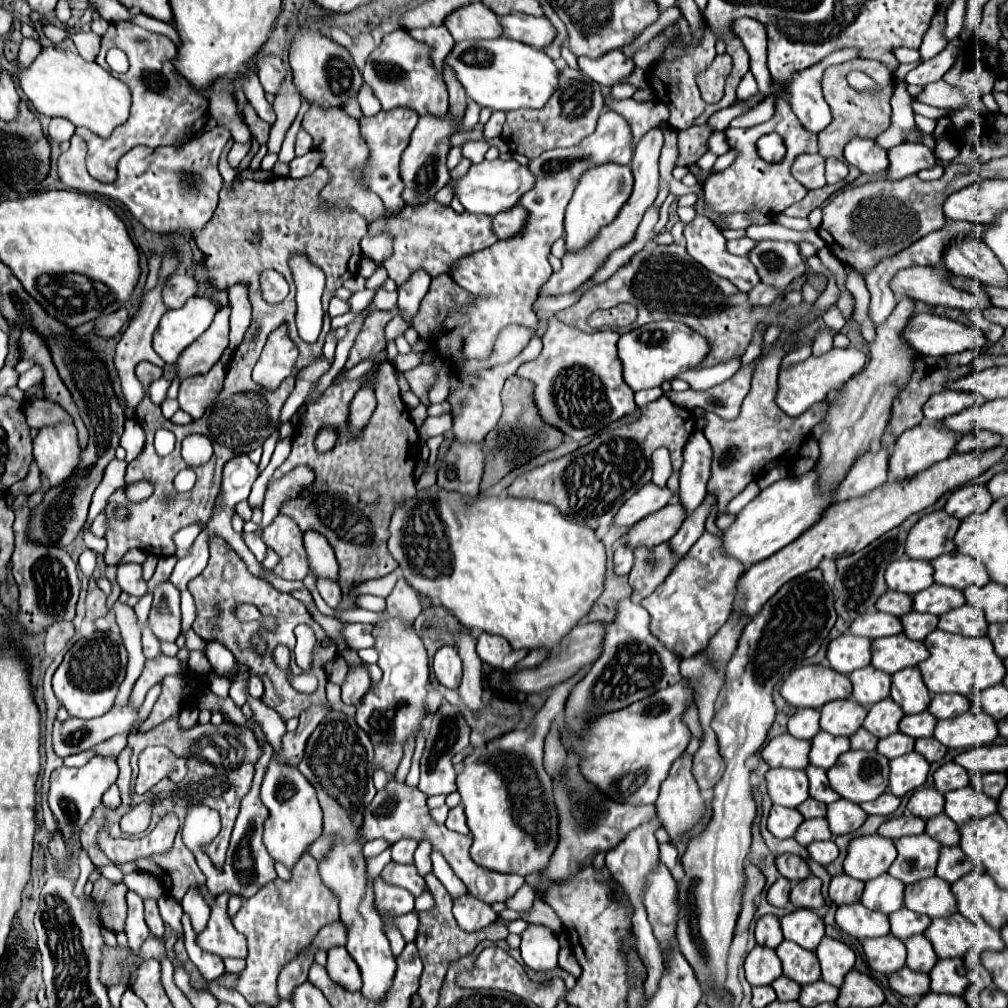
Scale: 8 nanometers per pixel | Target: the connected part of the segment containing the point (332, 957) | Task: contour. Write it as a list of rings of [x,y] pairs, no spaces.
[[[334,947],[334,949],[328,951],[326,971],[332,977],[332,981],[336,981],[338,985],[342,985],[344,989],[358,991],[360,985],[362,985],[362,981],[360,981],[360,969],[352,961],[352,957],[348,955],[346,947]]]

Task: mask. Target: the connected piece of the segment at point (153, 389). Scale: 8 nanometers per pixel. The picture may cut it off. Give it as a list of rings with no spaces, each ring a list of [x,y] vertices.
[[[160,377],[160,379],[152,381],[152,385],[150,385],[150,389],[148,389],[150,399],[152,399],[156,405],[160,405],[160,403],[164,401],[164,397],[166,397],[168,387],[170,387],[170,381],[166,381],[164,377]]]

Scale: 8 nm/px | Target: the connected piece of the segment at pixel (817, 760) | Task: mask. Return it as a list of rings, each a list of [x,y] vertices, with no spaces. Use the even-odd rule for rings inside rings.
[[[820,731],[812,739],[810,765],[830,769],[836,763],[836,759],[846,751],[850,751],[850,739],[848,737],[836,737],[836,735],[830,735],[826,731]]]

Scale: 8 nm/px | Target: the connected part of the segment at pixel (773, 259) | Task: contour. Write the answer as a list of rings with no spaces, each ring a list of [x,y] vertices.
[[[774,239],[758,241],[752,253],[748,253],[748,259],[756,267],[760,279],[768,285],[780,287],[782,295],[786,287],[792,283],[792,279],[804,273],[800,249],[796,243],[790,241],[774,241]]]

